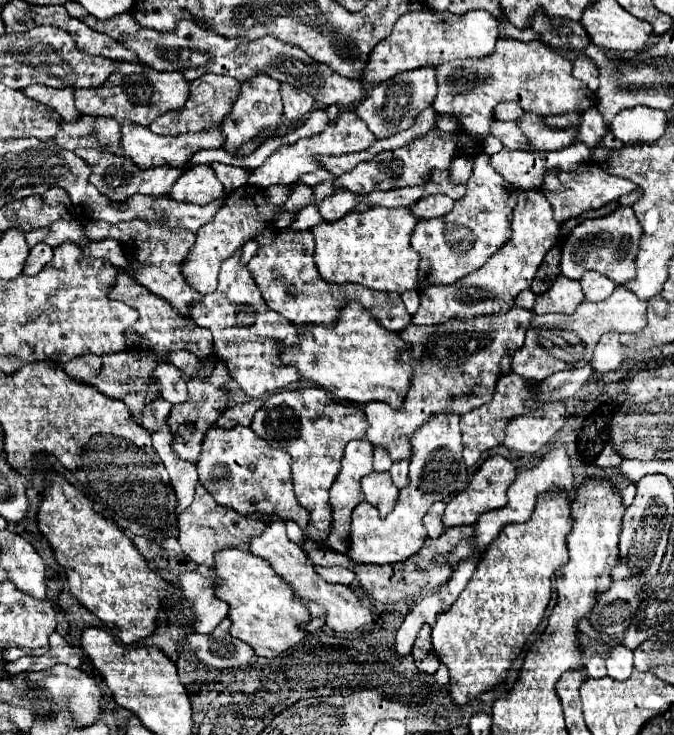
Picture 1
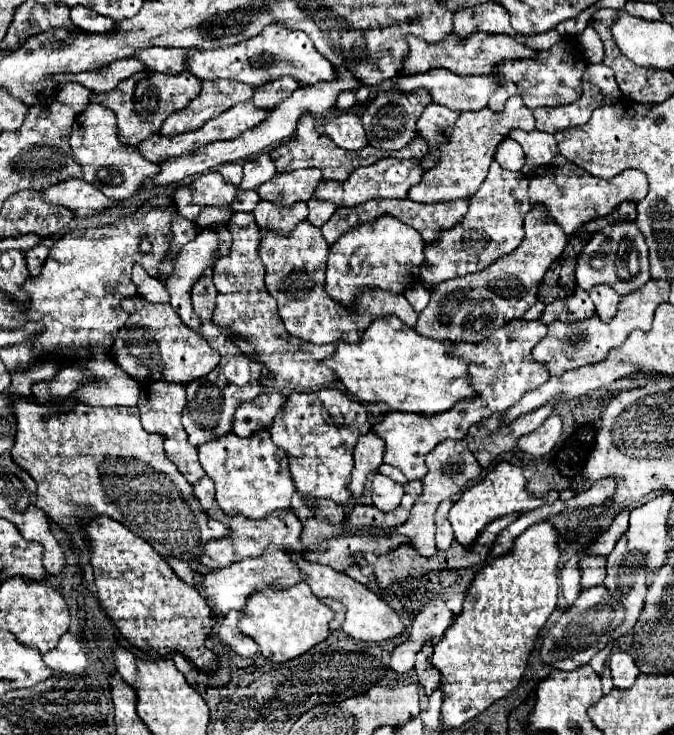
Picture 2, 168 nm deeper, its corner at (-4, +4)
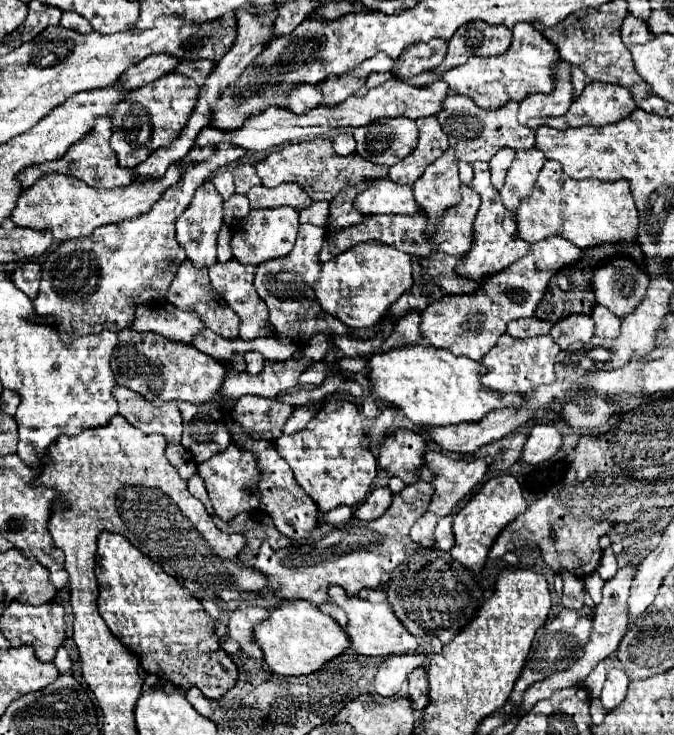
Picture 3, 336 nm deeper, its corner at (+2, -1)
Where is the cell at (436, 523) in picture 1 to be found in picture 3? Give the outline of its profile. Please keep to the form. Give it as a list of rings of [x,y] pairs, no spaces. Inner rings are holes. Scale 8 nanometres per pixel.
[[[445,516],[445,520],[439,520],[437,528],[435,528],[435,542],[441,550],[449,552],[455,544],[453,538],[453,516]]]

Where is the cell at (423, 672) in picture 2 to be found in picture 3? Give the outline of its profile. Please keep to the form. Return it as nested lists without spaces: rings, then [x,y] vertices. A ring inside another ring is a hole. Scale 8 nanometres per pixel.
[[[419,666],[409,674],[409,700],[413,710],[423,710],[429,704],[427,698],[429,692],[429,682],[427,682],[427,672]]]

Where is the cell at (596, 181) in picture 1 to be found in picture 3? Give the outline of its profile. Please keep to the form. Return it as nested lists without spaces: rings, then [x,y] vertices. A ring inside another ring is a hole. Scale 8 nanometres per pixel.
[[[553,160],[545,162],[537,178],[533,196],[529,196],[525,204],[521,204],[517,218],[519,236],[531,244],[549,236],[561,236],[583,250],[599,244],[635,242],[639,228],[639,216],[627,180],[573,180],[561,170],[561,164]]]

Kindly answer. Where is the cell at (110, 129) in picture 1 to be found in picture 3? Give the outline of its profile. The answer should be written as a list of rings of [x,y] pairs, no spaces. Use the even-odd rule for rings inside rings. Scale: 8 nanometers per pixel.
[[[97,120],[95,124],[95,130],[85,136],[85,140],[73,144],[73,148],[69,148],[69,152],[63,156],[63,160],[55,160],[55,162],[49,162],[49,164],[39,164],[39,166],[31,166],[31,168],[25,168],[23,172],[19,172],[19,182],[23,186],[23,190],[31,188],[41,176],[45,174],[69,174],[69,176],[75,176],[83,182],[87,182],[89,186],[93,188],[123,188],[127,184],[133,182],[133,172],[135,170],[129,170],[129,168],[121,168],[115,160],[115,152],[111,150],[109,146],[109,138],[111,138],[111,120]]]

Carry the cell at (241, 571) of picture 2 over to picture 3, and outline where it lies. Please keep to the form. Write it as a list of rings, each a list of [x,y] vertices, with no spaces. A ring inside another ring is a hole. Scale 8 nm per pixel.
[[[413,482],[393,496],[391,506],[381,518],[369,524],[361,524],[353,518],[339,526],[321,524],[309,534],[309,538],[293,540],[279,552],[269,548],[269,544],[263,544],[253,568],[261,570],[267,576],[269,590],[275,596],[285,600],[303,598],[317,606],[331,602],[327,594],[329,586],[341,586],[347,596],[357,596],[361,588],[377,588],[385,572],[393,572],[419,548],[411,540],[409,530],[427,512],[433,492],[433,484]]]

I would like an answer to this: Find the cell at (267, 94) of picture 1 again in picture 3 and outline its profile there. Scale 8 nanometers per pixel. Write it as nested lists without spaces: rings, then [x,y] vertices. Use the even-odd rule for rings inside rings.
[[[301,84],[301,88],[297,88],[297,92],[293,92],[293,96],[289,96],[289,110],[295,114],[305,114],[311,108],[317,108],[323,104],[323,94],[309,86],[309,84]]]

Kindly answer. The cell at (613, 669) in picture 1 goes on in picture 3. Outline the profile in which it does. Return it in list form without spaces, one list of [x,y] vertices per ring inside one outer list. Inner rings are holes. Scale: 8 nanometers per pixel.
[[[621,668],[609,670],[605,686],[603,686],[603,692],[599,696],[605,712],[611,712],[613,708],[617,708],[625,700],[627,686],[629,686],[629,678],[627,678],[627,674]]]

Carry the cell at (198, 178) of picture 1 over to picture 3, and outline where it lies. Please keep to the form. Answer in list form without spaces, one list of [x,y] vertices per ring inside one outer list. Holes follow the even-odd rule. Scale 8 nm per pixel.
[[[207,180],[201,188],[197,188],[189,208],[177,218],[177,242],[185,248],[187,260],[195,268],[209,268],[217,262],[215,244],[217,244],[217,234],[219,234],[221,224],[223,224],[221,222],[221,204],[223,204],[221,194],[215,190],[213,182]]]

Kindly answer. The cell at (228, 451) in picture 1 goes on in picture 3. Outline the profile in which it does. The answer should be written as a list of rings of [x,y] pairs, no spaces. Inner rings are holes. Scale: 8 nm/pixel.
[[[231,444],[225,452],[219,452],[207,462],[197,464],[197,470],[199,470],[199,476],[205,480],[213,510],[223,522],[231,522],[237,514],[257,508],[259,504],[257,462],[253,460],[253,456],[249,456],[249,452],[241,452],[241,448]]]

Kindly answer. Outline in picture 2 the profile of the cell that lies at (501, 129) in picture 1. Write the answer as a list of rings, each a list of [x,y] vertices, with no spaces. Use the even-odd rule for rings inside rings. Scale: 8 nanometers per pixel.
[[[513,129],[509,131],[509,137],[515,139],[523,151],[525,151],[525,157],[527,157],[527,165],[523,167],[523,175],[525,177],[533,177],[533,173],[541,167],[541,165],[547,165],[557,153],[557,141],[553,135],[547,135],[543,131],[521,131],[521,129]]]

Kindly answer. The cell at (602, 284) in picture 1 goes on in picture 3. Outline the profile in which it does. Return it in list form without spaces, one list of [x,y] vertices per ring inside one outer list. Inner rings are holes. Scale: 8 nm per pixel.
[[[595,306],[591,318],[595,320],[595,336],[599,336],[599,338],[617,338],[619,336],[621,320],[617,320],[617,316],[613,316],[613,312],[609,312],[605,306]]]

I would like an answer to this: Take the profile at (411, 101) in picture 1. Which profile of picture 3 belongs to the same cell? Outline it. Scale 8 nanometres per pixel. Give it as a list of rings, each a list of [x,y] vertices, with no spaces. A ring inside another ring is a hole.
[[[409,118],[377,120],[365,128],[355,128],[357,154],[373,164],[393,166],[417,146],[417,124]]]

